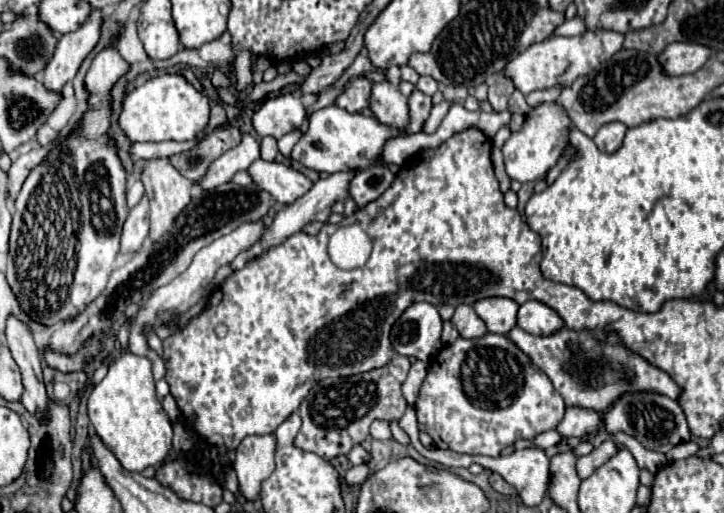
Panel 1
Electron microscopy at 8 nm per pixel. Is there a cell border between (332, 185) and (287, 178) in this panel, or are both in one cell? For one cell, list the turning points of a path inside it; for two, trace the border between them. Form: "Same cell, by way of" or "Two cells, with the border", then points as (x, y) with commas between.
Two cells, with the border (281, 206), (292, 204), (293, 202), (295, 202), (295, 200), (297, 200), (297, 198), (303, 197), (309, 190), (311, 190), (314, 184)

